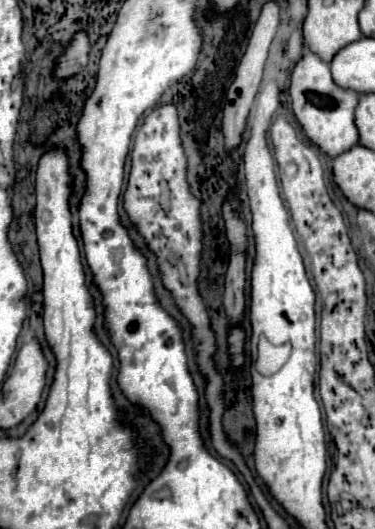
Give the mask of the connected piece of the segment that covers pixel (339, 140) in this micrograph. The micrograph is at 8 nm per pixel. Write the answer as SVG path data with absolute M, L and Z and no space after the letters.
M305 53L293 73L291 73L291 85L289 85L291 105L297 121L301 123L307 137L327 155L337 157L341 151L349 151L349 147L357 145L359 133L355 127L355 107L359 103L359 95L353 89L343 89L333 83L329 65L321 61L313 53Z

